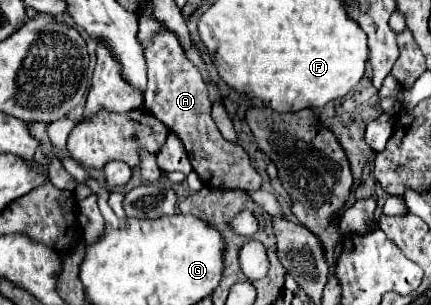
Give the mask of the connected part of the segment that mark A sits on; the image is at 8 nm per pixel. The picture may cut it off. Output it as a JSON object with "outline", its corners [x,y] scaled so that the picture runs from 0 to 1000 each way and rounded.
{"outline":[[[369,69],[369,89],[374,95],[350,121],[350,141],[332,154],[346,259],[332,351],[341,351],[341,364],[350,364],[350,377],[360,377],[369,397],[387,403],[397,430],[420,456],[443,521],[448,561],[462,574],[476,613],[564,626],[606,620],[606,574],[582,541],[573,495],[555,469],[517,456],[503,410],[494,403],[480,279],[462,226],[434,193],[401,102],[378,69]]]}

